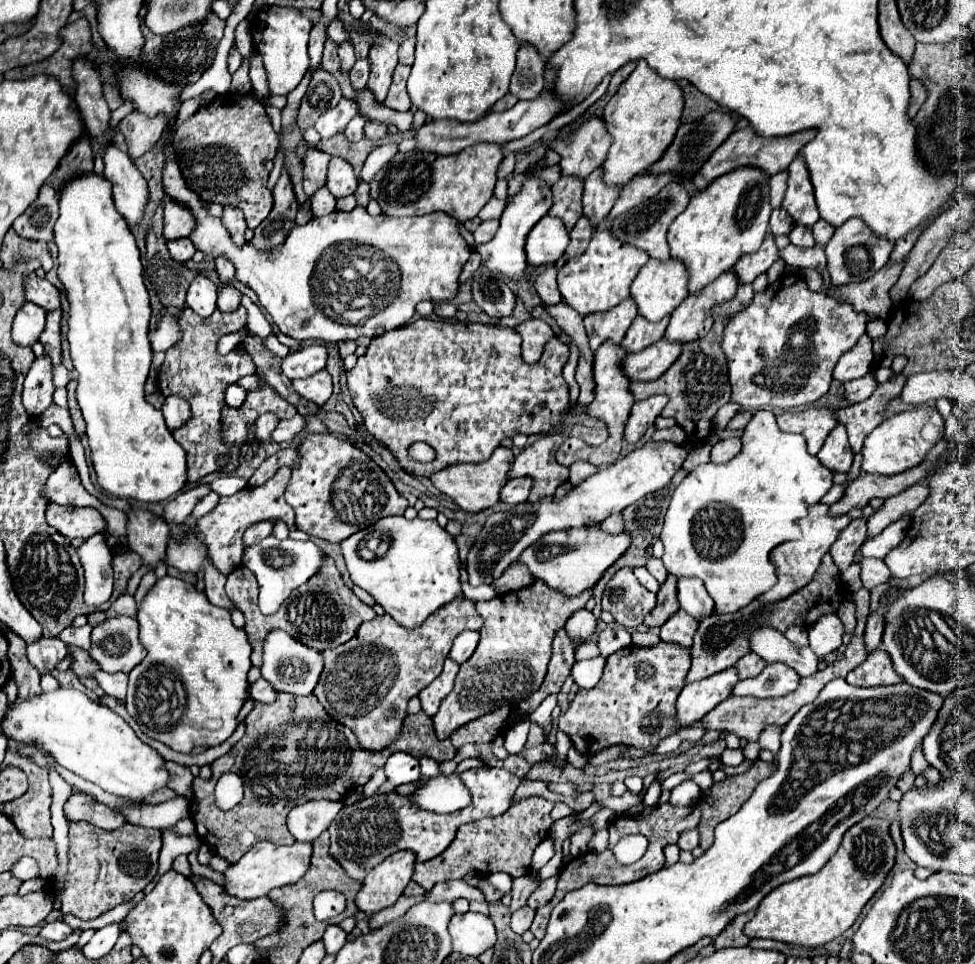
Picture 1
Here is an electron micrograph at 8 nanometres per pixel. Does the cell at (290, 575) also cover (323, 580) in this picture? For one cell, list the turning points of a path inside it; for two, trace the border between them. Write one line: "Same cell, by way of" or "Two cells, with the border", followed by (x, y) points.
Two cells, with the border (241, 566), (250, 569), (257, 579), (260, 611), (264, 615), (273, 615), (286, 602), (292, 591), (305, 585), (321, 569), (325, 555)

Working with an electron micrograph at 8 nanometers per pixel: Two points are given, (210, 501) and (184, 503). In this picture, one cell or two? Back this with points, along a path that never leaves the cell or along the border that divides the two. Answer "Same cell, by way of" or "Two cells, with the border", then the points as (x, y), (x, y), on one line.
Two cells, with the border (191, 519), (196, 503), (211, 492)

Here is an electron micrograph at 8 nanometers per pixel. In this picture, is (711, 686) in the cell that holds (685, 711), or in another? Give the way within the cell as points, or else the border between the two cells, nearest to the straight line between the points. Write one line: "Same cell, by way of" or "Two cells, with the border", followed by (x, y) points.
Same cell, by way of (696, 700)

